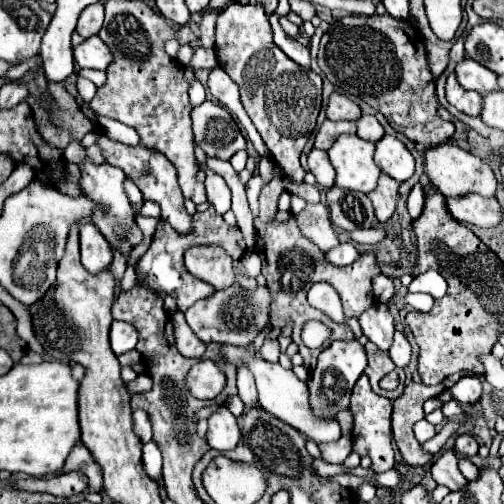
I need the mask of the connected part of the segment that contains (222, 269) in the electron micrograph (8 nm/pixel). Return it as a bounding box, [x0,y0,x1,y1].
[184,246,234,290]

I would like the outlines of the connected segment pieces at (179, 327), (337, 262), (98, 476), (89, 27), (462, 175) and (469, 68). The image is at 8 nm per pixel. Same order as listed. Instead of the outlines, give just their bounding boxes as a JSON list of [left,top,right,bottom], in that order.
[[172,312,206,358],[324,242,358,266],[64,444,102,502],[76,2,104,38],[426,142,496,198],[456,58,500,96]]

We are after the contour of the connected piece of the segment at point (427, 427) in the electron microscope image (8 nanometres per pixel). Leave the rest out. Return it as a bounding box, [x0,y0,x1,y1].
[414,420,436,442]

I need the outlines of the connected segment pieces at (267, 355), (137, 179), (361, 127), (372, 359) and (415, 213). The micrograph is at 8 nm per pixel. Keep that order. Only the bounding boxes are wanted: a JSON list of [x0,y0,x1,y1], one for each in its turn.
[[260,340,280,362],[98,134,192,234],[358,116,384,142],[364,342,404,400],[408,184,424,220]]

